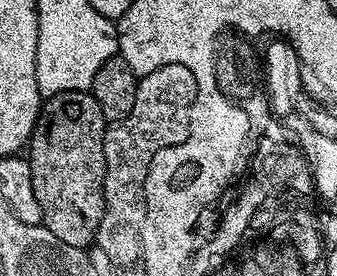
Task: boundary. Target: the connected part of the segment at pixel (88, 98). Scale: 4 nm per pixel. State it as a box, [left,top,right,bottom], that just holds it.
[26,89,106,250]

